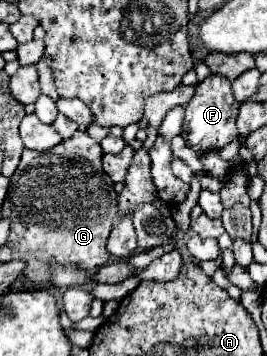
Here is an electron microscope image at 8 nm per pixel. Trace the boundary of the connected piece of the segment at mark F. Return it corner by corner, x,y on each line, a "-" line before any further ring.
210,74
206,80
196,84
196,94
190,100
190,104
186,106
184,128
182,128
186,146
190,146
196,154
204,154
204,152
220,150
222,146
236,140
238,138
238,128
236,128
238,108
240,108
240,104
232,96
230,80
226,80
224,76

